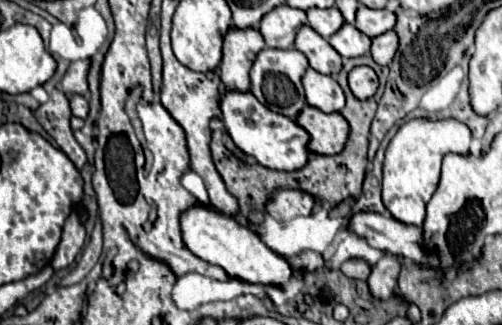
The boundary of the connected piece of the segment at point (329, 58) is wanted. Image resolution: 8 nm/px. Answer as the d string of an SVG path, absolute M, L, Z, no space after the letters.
M304 24L296 36L296 48L308 58L310 66L322 74L336 76L342 68L340 54L324 40L318 32L314 32L308 24Z

